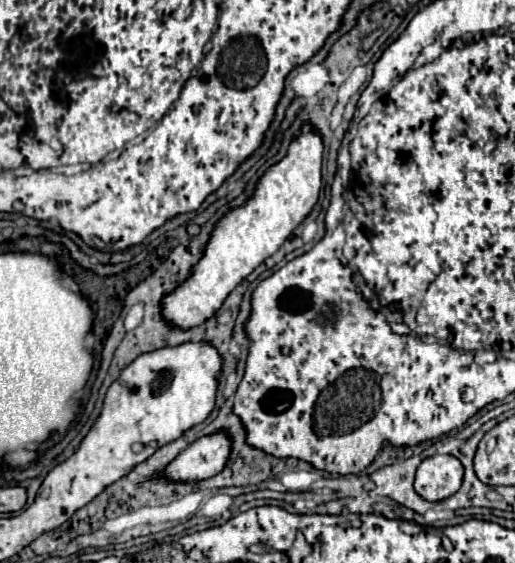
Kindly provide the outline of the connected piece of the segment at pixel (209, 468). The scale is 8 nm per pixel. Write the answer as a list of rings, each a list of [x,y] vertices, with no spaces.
[[[224,432],[198,438],[166,470],[174,482],[200,482],[222,472],[230,454],[230,440]]]

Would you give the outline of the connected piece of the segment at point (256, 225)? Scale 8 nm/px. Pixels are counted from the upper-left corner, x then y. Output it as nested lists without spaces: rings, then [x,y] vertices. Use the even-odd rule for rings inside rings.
[[[304,126],[302,134],[290,144],[284,160],[274,164],[258,182],[254,196],[240,208],[228,212],[214,228],[202,260],[196,264],[192,276],[180,284],[172,294],[162,300],[166,314],[174,326],[198,326],[214,314],[226,296],[268,256],[272,256],[294,228],[310,214],[320,196],[320,166],[322,166],[322,140]]]

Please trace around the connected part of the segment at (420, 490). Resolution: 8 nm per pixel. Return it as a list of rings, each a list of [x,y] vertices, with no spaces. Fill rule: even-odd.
[[[436,454],[424,459],[416,470],[415,491],[430,502],[453,495],[462,485],[464,468],[458,458],[448,454]]]

